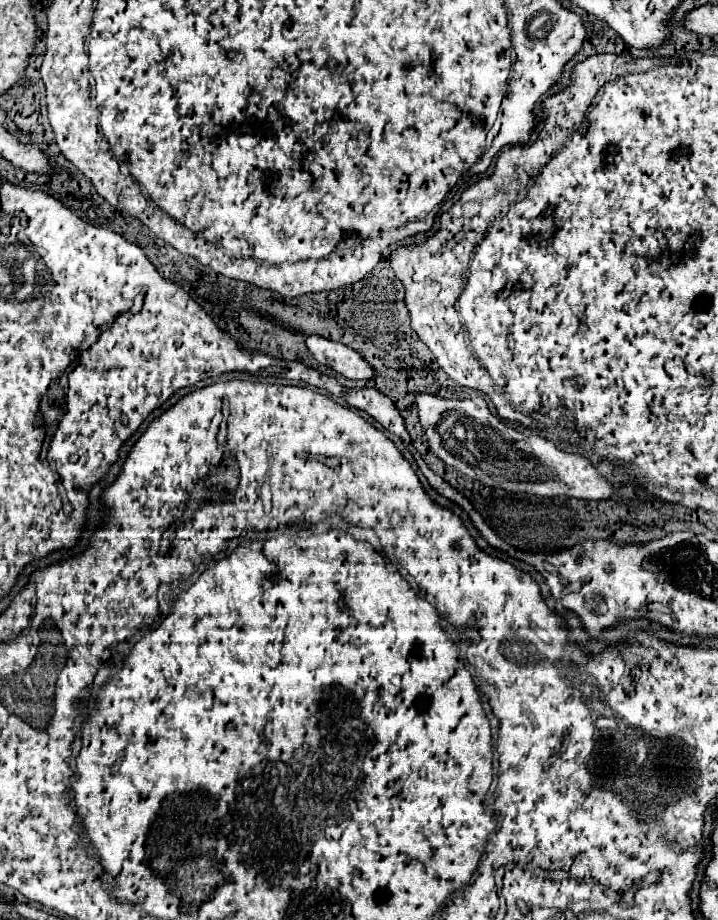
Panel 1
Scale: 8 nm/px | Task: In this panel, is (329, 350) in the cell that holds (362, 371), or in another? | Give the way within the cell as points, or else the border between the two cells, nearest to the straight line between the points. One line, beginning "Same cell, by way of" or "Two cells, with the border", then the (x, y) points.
Same cell, by way of (347, 363)

